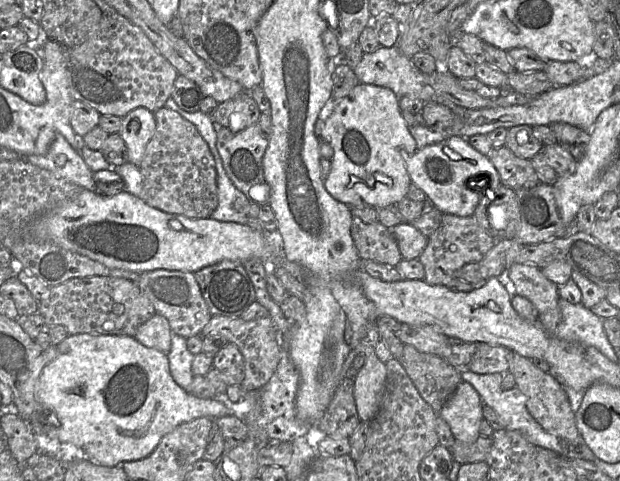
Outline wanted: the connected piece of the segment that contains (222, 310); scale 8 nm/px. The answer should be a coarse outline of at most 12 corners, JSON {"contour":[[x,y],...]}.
{"contour":[[240,262],[194,276],[212,316],[240,318],[256,300]]}

